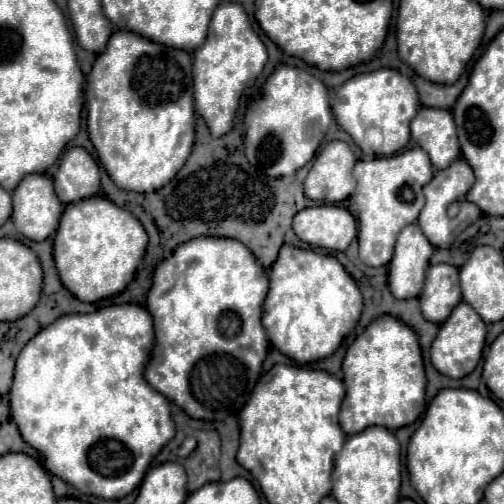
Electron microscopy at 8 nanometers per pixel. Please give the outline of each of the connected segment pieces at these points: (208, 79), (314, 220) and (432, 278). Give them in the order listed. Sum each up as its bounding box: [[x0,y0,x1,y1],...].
[[193,3,267,137],[293,205,357,251],[419,263,461,323]]

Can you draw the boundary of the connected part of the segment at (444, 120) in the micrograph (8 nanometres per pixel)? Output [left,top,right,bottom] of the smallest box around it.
[411,107,461,169]

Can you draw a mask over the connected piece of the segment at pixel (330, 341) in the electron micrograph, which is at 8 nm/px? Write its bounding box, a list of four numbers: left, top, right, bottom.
[263,245,363,365]

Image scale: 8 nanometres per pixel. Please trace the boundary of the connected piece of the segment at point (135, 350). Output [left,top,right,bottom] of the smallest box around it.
[9,303,175,499]

